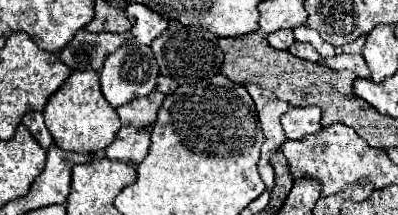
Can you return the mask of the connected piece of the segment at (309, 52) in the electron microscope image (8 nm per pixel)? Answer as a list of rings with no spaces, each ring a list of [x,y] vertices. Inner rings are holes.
[[[296,42],[292,48],[290,48],[290,54],[298,56],[298,58],[308,58],[312,62],[320,62],[320,54],[310,46],[310,44],[300,44]]]

